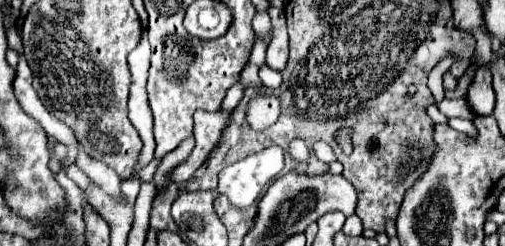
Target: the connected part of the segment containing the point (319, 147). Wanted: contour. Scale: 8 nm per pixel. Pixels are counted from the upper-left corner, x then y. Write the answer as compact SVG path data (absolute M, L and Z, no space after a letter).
M317 141L314 144L313 152L319 160L327 164L334 162L336 160L336 156L332 148L323 141Z

